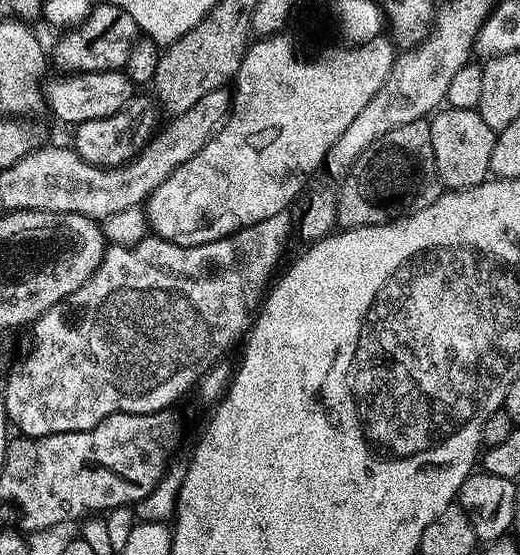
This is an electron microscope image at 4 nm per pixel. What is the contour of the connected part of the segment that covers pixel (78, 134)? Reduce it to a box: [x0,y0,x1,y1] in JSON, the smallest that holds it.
[72,95,159,167]

